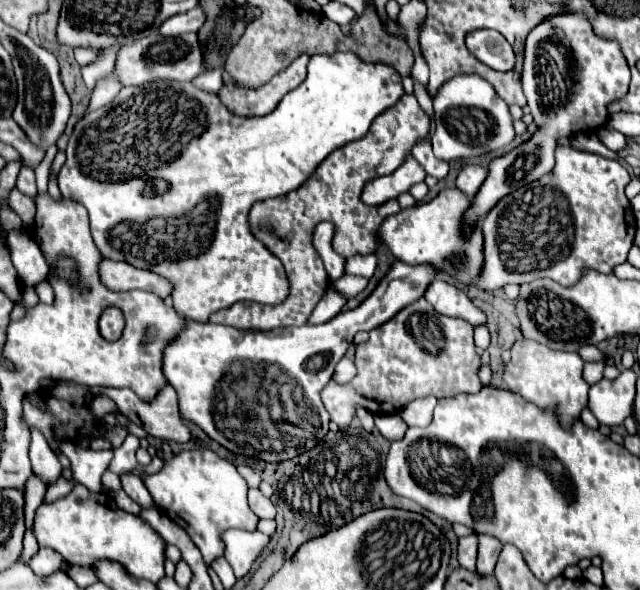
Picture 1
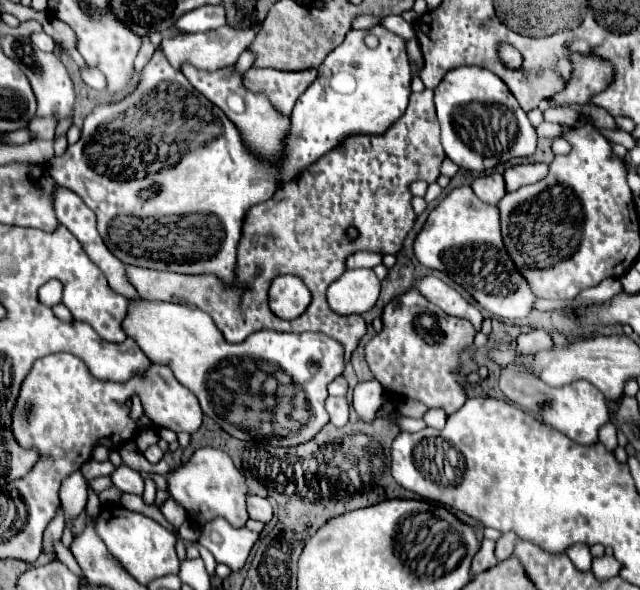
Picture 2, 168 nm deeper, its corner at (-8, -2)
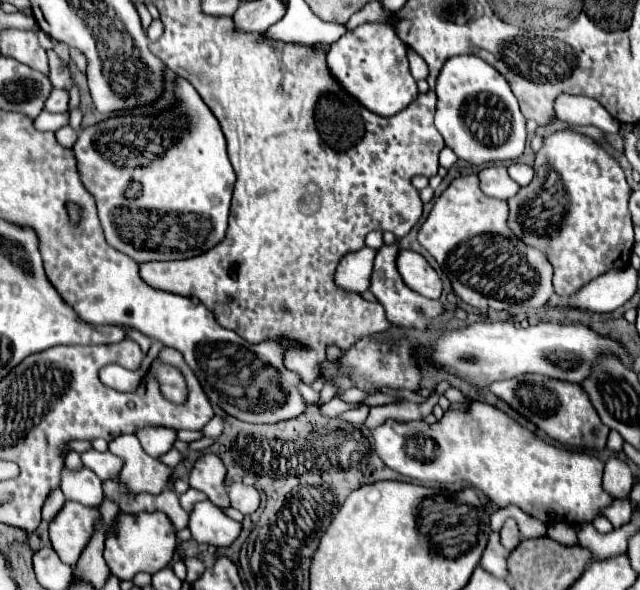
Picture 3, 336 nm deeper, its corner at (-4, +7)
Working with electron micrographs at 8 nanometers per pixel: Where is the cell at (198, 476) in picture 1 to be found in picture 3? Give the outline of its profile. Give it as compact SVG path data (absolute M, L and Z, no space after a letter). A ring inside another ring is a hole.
M204 455L202 459L196 461L190 473L190 487L204 491L214 505L230 507L228 491L224 487L224 477L226 477L226 469L220 457Z

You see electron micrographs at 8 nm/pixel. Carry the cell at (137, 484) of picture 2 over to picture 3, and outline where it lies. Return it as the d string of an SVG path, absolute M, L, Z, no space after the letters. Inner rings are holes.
M88 449L80 457L82 457L82 465L88 467L88 469L92 469L102 481L114 479L118 475L118 471L120 471L120 465L122 465L120 463L120 457L112 455L110 451L100 453L100 451Z

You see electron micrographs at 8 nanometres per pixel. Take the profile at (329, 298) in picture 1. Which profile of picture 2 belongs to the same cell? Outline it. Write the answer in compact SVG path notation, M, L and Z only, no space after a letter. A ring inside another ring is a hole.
M346 270L336 282L330 284L328 288L328 304L336 314L362 314L370 310L380 294L380 280L372 270Z

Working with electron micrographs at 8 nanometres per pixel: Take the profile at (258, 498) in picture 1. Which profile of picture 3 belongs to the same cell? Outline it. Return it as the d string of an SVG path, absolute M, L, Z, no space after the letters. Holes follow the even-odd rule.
M232 483L228 487L228 491L230 491L230 505L234 509L238 509L240 513L252 515L258 509L260 495L258 495L258 491L254 487L248 487L244 483Z

